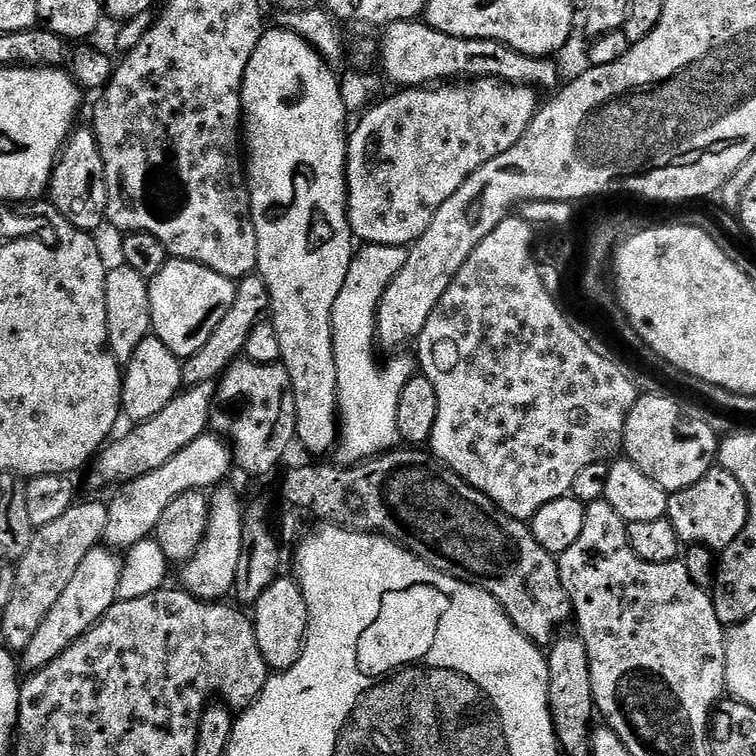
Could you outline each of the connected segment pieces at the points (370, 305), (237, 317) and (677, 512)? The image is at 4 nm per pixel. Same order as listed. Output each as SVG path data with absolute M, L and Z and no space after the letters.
M364 244L361 249L353 255L346 282L332 311L332 341L338 370L338 453L339 463L344 466L358 464L370 456L381 456L401 443L399 398L418 368L411 355L396 354L393 360L379 364L372 353L376 340L376 310L390 282L402 266L406 266L409 249L385 244Z
M259 274L245 276L236 284L234 302L229 306L226 318L222 318L214 334L210 334L206 346L202 346L198 354L189 356L183 361L184 384L191 386L202 382L219 381L225 370L236 360L241 359L246 346L246 338L250 338L250 330L254 330L254 326L268 311L268 291L264 285L264 279Z
M713 466L694 486L671 493L668 498L668 521L674 526L681 545L723 550L742 534L748 521L748 499L742 482L726 469Z

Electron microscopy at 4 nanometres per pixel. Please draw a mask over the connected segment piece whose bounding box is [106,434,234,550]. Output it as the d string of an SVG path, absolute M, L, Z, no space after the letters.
M205 434L194 438L194 442L190 442L190 446L186 446L184 450L178 450L178 454L174 454L174 458L166 462L166 466L158 466L158 470L150 470L150 474L142 474L142 478L127 481L117 491L121 492L110 500L107 547L127 550L136 543L149 539L155 533L170 502L187 492L215 489L223 481L220 479L227 474L228 467L231 469L233 464L229 445L215 434Z

